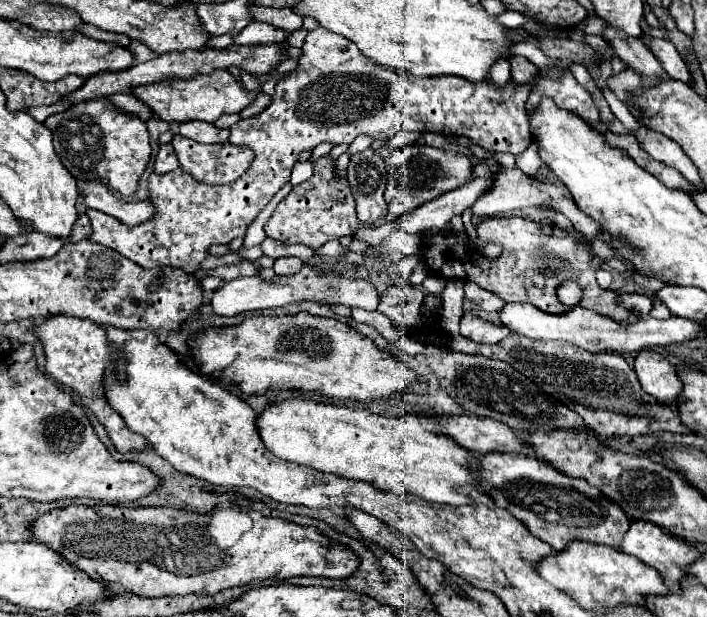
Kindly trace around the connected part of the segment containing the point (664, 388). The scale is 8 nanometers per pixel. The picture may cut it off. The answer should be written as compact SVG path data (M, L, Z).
M640 351L634 361L634 371L640 379L642 389L656 401L670 405L682 393L682 381L676 367L656 351Z

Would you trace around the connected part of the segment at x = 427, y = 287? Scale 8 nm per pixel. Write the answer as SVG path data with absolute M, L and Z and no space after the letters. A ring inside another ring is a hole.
M428 275L428 277L424 279L424 283L422 283L422 289L424 289L426 293L440 295L440 293L442 293L442 289L444 289L444 283L442 283L442 281L440 281L440 277L436 277L436 275Z

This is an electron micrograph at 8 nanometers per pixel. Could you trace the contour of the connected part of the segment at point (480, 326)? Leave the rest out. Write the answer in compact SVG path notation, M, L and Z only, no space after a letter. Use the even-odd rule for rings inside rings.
M472 313L464 314L460 321L460 333L478 341L478 343L494 343L492 341L492 329L490 329L490 321L484 321L480 317L470 317Z

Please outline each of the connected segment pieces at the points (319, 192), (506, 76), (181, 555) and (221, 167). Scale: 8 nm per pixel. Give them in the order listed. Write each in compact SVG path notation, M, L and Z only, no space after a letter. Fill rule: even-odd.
M320 157L314 163L314 175L299 185L293 187L288 196L278 203L270 221L264 225L266 237L282 243L294 245L302 243L312 249L318 249L330 239L338 239L342 235L354 235L358 227L364 227L356 219L354 199L346 179L338 179L334 175L334 161L328 157Z
M500 61L490 71L490 85L502 89L506 85L506 81L510 81L510 63L508 61Z
M96 505L96 507L66 507L60 511L46 513L34 521L34 535L38 543L46 543L56 553L62 553L74 567L94 575L116 591L136 593L140 597L162 597L162 595L212 595L228 587L240 587L264 579L290 579L296 575L314 575L328 579L346 579L360 567L360 557L346 545L322 535L316 527L302 527L292 521L264 517L252 509L224 511L216 509L210 515L196 515L184 509L170 507L118 507L118 505ZM244 517L250 519L250 527L244 531Z
M182 135L172 137L172 145L176 151L176 157L180 161L180 169L190 173L196 181L208 183L208 185L228 185L234 183L250 165L254 153L246 147L236 147L232 143L222 143L222 145L202 145L194 143Z

